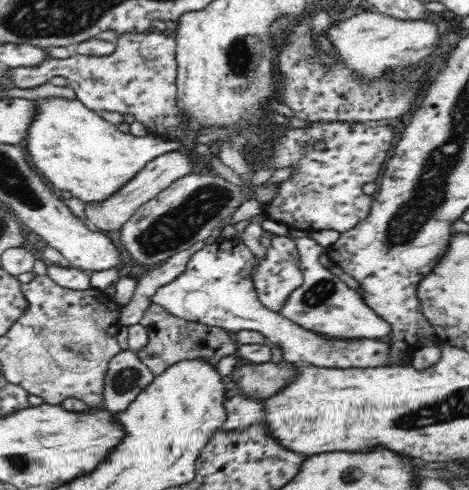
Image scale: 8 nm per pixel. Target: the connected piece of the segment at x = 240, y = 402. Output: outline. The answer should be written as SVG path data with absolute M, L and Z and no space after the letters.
M235 395L224 400L224 407L226 407L228 418L220 426L220 429L238 431L262 421L264 414L266 414L262 401L246 397L246 395Z

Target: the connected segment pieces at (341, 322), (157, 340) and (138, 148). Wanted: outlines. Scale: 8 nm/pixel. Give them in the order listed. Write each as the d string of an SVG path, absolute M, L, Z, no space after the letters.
M288 234L288 237L294 241L298 255L300 255L303 284L296 288L296 290L292 290L292 294L288 296L284 306L277 311L278 314L288 318L288 320L292 320L298 326L303 326L306 330L321 334L326 338L342 338L342 340L358 340L358 338L382 339L383 336L387 337L390 334L391 325L380 319L371 308L368 308L368 305L354 289L349 288L338 276L320 264L320 257L328 253L327 247L318 244L318 242L309 236L294 237Z
M150 302L140 324L146 327L148 344L139 350L137 355L148 366L148 369L154 373L154 376L163 373L164 370L178 361L200 358L216 365L224 356L237 357L235 354L237 342L231 331L177 318L156 303Z
M60 97L41 98L35 102L35 115L27 130L25 152L30 163L36 166L56 188L67 190L72 196L86 203L97 203L111 197L124 184L140 172L153 158L162 154L181 150L180 141L163 139L156 134L133 135L118 130L116 125L102 118L98 112L90 110L83 102Z

